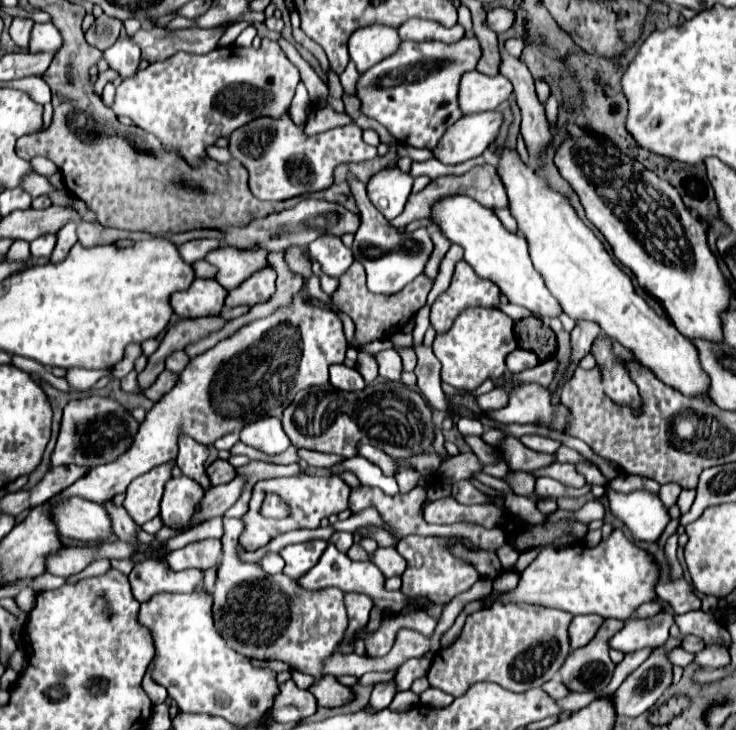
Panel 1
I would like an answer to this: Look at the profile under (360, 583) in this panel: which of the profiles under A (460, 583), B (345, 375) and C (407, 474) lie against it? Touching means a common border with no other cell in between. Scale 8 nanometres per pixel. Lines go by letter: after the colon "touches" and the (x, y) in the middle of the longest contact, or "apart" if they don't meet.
A: touches (413, 599)
B: apart
C: apart

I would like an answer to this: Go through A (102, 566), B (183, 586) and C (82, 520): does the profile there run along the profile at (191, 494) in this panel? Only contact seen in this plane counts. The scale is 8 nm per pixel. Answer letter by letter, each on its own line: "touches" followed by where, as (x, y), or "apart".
A: apart
B: apart
C: apart

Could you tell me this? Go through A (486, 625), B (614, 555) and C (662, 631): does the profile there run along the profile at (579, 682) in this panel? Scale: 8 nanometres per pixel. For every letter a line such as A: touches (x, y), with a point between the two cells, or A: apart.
A: touches (564, 661)
B: touches (614, 618)
C: touches (614, 634)

